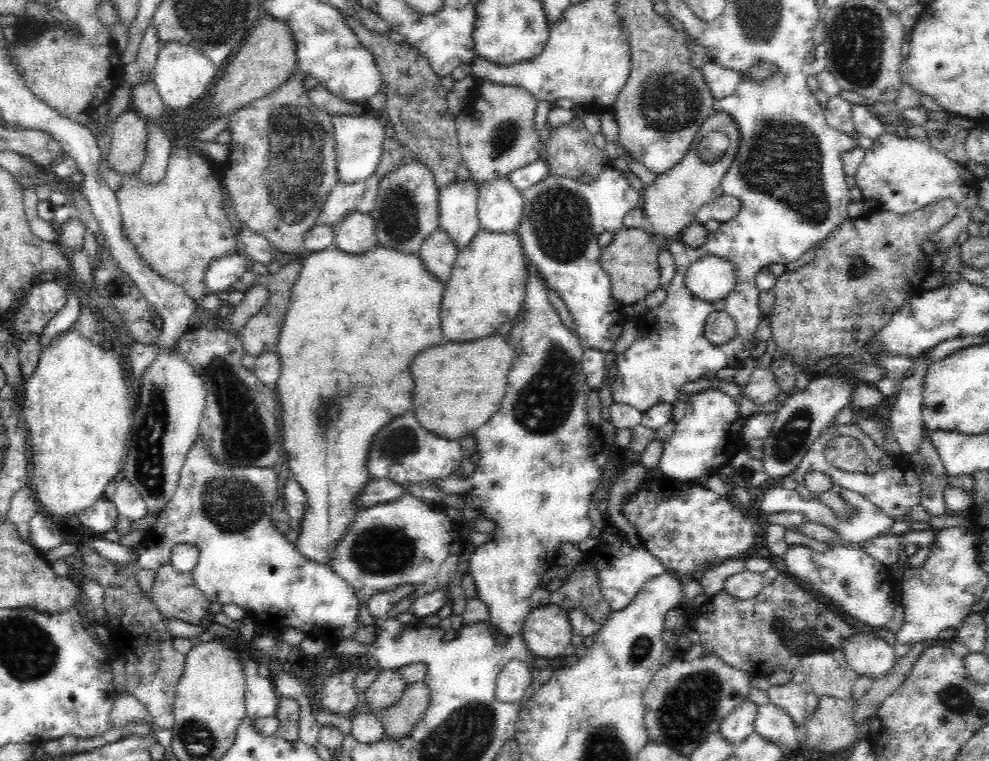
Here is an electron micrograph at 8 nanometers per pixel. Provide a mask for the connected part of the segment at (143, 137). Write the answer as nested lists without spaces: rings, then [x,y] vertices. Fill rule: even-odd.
[[[126,110],[118,116],[114,122],[112,148],[108,150],[108,168],[122,178],[140,174],[150,134],[152,128],[148,126],[148,120],[136,110]]]

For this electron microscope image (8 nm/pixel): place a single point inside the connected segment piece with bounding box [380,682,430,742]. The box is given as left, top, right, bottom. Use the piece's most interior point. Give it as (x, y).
(398, 722)

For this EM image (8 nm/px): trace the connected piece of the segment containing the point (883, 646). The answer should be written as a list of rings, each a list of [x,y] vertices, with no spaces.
[[[852,634],[844,642],[844,660],[858,676],[880,678],[896,664],[894,648],[868,634]]]

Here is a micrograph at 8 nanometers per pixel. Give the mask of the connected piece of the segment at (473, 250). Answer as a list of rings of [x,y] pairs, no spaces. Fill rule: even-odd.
[[[480,230],[456,258],[442,302],[442,330],[450,342],[480,340],[494,334],[506,320],[524,310],[528,290],[528,262],[518,232]]]

